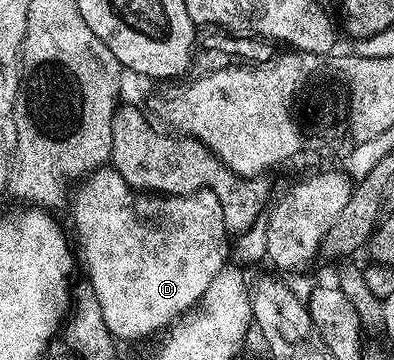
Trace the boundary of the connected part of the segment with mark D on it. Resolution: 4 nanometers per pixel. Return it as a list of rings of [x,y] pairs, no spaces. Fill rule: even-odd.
[[[103,167],[90,174],[73,190],[72,200],[68,205],[69,209],[71,215],[74,216],[74,229],[78,232],[78,245],[82,248],[82,261],[86,264],[85,280],[92,287],[96,299],[100,303],[100,315],[104,317],[104,327],[108,327],[110,334],[119,342],[138,341],[141,337],[150,337],[157,329],[165,330],[171,323],[177,322],[179,318],[197,306],[204,291],[208,291],[208,283],[212,283],[212,279],[216,279],[216,275],[228,263],[226,252],[228,254],[231,252],[232,241],[224,223],[224,211],[211,189],[199,189],[197,193],[188,197],[147,195],[145,192],[132,188],[114,168]]]

